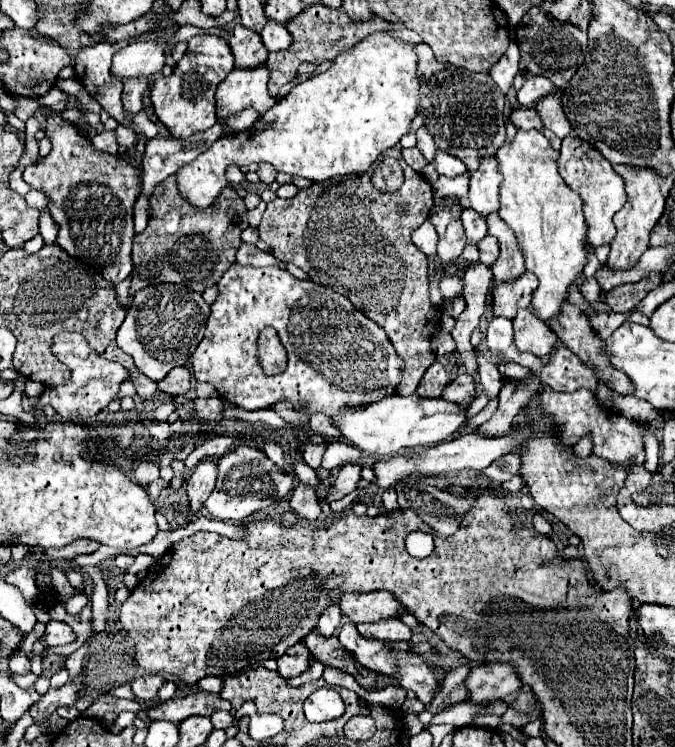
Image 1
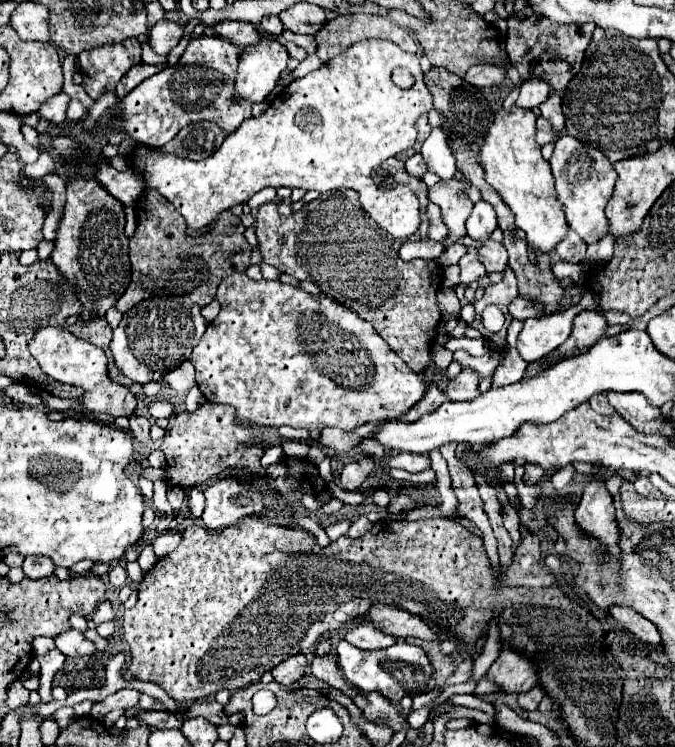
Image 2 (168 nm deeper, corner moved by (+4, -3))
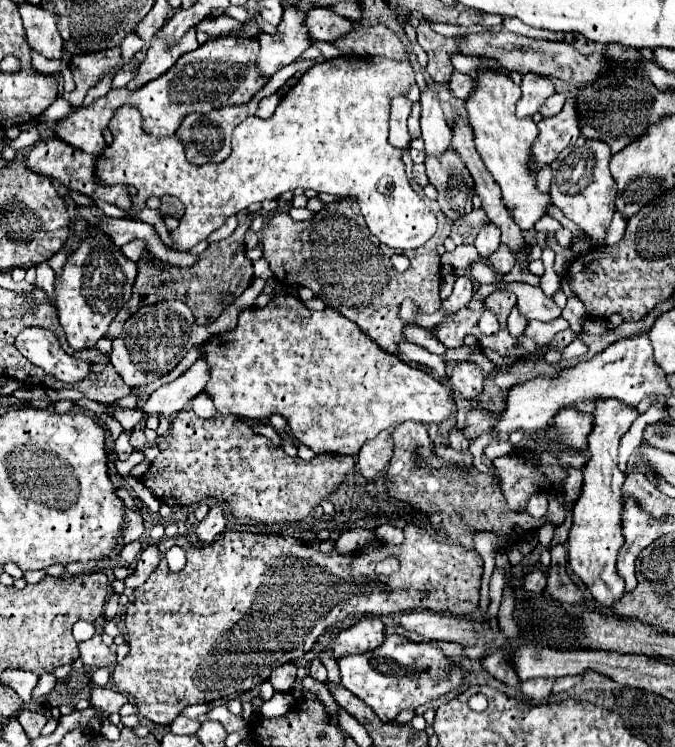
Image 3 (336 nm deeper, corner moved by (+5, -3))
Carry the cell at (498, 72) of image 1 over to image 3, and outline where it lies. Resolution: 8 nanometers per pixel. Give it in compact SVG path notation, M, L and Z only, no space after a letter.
M453 72L453 74L451 74L451 78L449 78L449 90L451 90L451 94L453 94L455 98L465 100L465 98L467 98L467 94L471 94L473 86L475 86L475 82L473 82L473 78L471 78L471 76L467 76L467 74Z

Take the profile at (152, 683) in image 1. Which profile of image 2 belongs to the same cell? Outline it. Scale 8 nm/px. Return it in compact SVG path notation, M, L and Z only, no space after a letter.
M130 688L118 690L116 694L107 696L102 702L94 704L91 709L91 716L99 719L110 711L116 710L116 708L124 708L124 710L132 708L132 706L138 704L140 694L142 694L140 690L130 690Z

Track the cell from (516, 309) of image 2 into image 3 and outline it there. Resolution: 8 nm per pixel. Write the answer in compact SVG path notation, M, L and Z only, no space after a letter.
M509 282L501 284L501 288L513 292L517 296L517 308L527 320L541 320L549 322L561 316L561 308L553 302L553 298L547 298L541 288L523 284L523 282Z

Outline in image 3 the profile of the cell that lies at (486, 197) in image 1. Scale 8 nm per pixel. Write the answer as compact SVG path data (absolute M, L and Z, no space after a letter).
M487 224L479 232L479 236L475 238L475 248L477 248L477 252L479 252L481 258L489 258L491 252L495 252L499 248L499 244L501 244L499 234L501 232L499 232L499 228L495 228L495 224Z

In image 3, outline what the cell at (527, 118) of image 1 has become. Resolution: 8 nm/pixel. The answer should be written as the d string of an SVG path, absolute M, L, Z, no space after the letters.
M575 98L567 100L559 116L543 118L539 124L539 136L531 144L531 170L549 166L563 148L575 144L579 132L579 112L575 112Z

